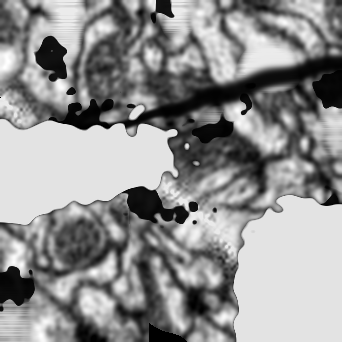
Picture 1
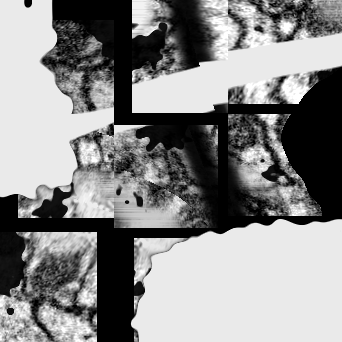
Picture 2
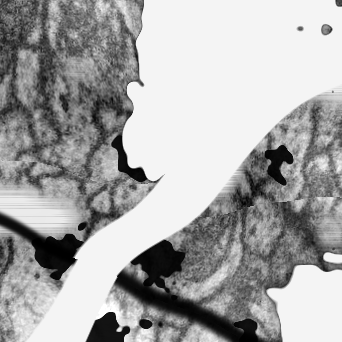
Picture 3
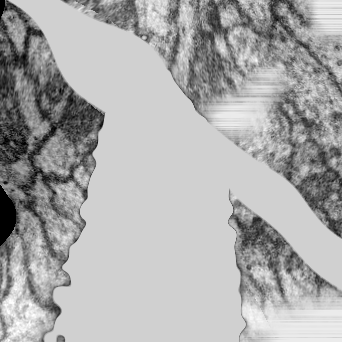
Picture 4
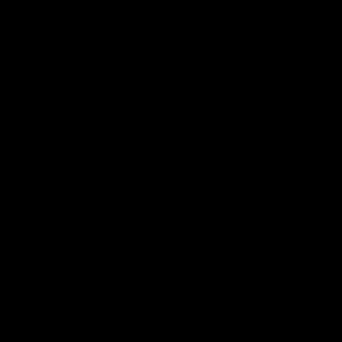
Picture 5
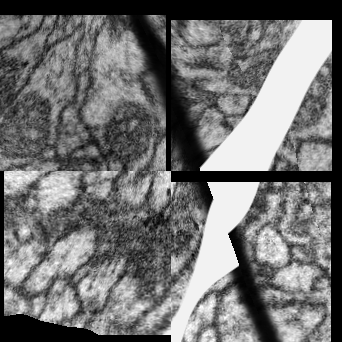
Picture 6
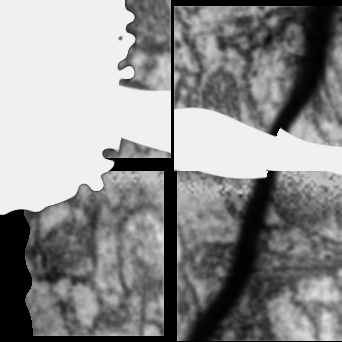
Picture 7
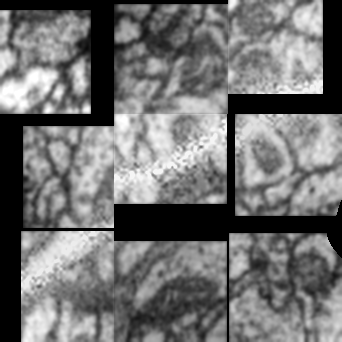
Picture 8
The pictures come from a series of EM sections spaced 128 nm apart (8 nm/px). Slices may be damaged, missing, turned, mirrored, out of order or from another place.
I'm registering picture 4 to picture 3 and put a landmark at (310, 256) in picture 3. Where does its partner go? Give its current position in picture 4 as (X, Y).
(310, 170)

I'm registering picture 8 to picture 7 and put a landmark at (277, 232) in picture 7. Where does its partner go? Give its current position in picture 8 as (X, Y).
(112, 275)

